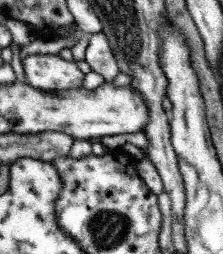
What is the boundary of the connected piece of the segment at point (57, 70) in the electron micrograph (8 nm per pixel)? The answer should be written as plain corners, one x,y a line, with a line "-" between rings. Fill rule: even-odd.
31,54
22,60
22,66
25,73
26,82
34,88
43,91
61,91
73,88
82,88
84,82
84,72
78,68
76,61
66,60
59,54

